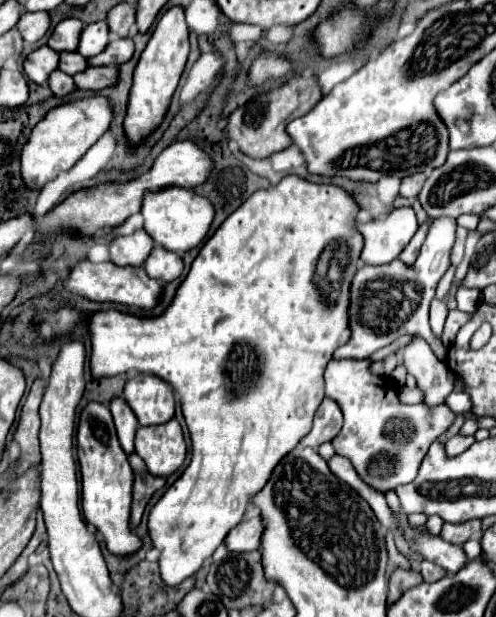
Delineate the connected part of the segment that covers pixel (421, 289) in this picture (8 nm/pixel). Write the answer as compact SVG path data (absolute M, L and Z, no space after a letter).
M437 218L431 222L425 244L415 266L405 266L401 260L383 266L363 266L357 270L351 286L351 340L335 352L335 358L369 358L373 352L389 346L399 336L421 334L435 356L443 362L447 348L441 348L441 340L429 328L429 304L435 298L439 278L451 266L451 248L455 244L455 218Z

